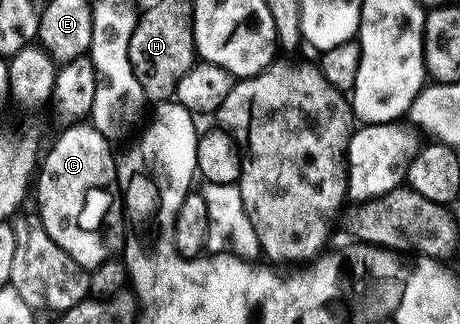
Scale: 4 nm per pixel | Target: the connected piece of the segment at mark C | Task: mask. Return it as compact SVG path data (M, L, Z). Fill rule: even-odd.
M76 124L58 131L59 139L51 151L46 151L41 165L37 170L37 185L33 194L39 197L37 217L43 222L43 227L77 264L90 272L101 264L116 257L123 246L123 222L125 223L125 207L119 185L119 168L116 151L111 151L112 139L101 136L97 128L90 124Z

